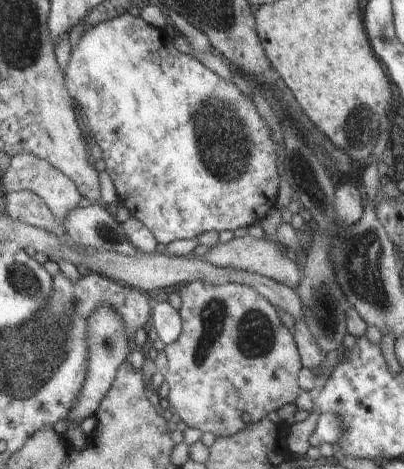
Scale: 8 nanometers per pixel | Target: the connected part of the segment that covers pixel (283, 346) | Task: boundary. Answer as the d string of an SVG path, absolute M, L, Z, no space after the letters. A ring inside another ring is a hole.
M194 280L180 286L177 292L182 299L179 314L183 329L176 341L165 345L168 363L163 373L169 405L176 408L179 418L189 428L213 433L215 438L233 436L258 423L270 411L302 399L302 387L298 385L302 351L298 351L294 333L290 333L282 321L283 311L248 284L211 284ZM242 413L250 415L249 423L242 420Z

